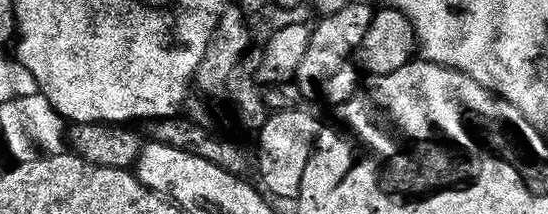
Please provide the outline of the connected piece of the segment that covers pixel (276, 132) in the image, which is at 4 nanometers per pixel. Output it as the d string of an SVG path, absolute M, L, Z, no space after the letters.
M305 107L280 108L271 111L267 115L262 128L257 129L258 136L258 176L262 179L261 187L265 189L271 197L291 195L292 186L297 186L300 182L300 174L304 174L304 166L310 157L310 151L314 149L315 142L318 141L320 123L310 112L305 112Z

